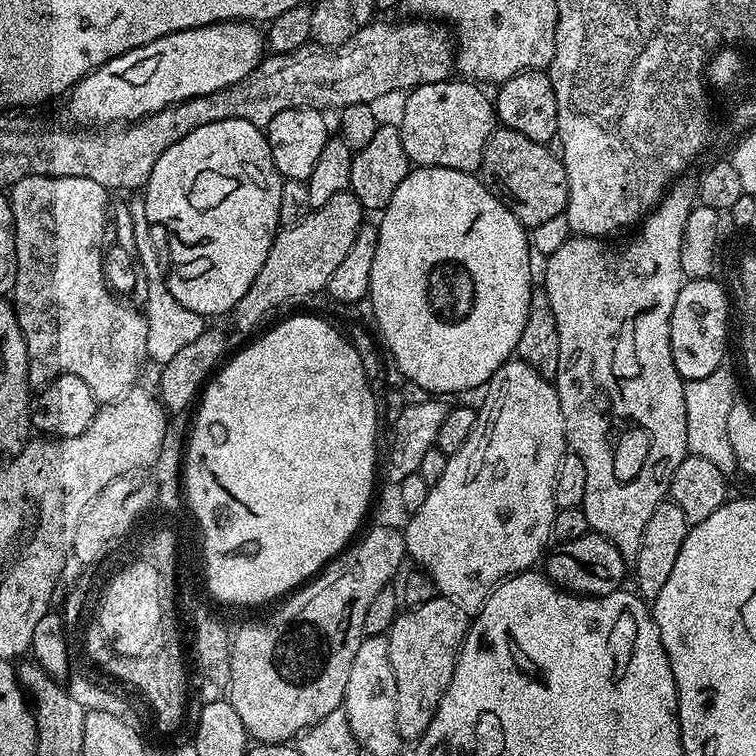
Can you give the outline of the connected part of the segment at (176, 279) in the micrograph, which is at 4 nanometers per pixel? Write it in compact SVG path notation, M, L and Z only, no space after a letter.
M223 120L222 122L210 122L210 126L198 126L191 134L186 134L182 142L174 142L158 162L150 170L148 183L142 189L142 199L144 201L144 216L147 218L149 225L156 226L161 224L168 231L168 252L172 255L172 268L167 269L166 279L170 294L186 306L186 310L194 310L194 314L211 318L211 316L227 317L235 309L237 302L250 290L250 282L258 278L258 270L262 270L262 262L266 262L266 254L270 254L270 246L274 242L276 233L280 228L280 215L278 206L282 203L282 186L284 180L280 171L274 166L274 158L270 154L268 137L265 129L254 126L245 120Z

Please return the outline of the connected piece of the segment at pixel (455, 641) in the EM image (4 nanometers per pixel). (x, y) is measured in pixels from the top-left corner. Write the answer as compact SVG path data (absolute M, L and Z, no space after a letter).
M437 598L401 611L388 629L386 635L390 646L390 662L394 666L396 721L401 741L419 741L426 726L430 726L438 710L438 702L442 702L442 694L446 694L446 686L450 686L469 623L469 613L459 604Z

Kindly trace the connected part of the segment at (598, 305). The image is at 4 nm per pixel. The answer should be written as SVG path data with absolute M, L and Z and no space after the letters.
M677 183L665 193L664 199L644 217L642 223L635 229L636 237L633 240L628 240L625 244L611 244L613 241L608 238L599 236L577 236L573 235L566 242L566 246L561 246L558 250L554 250L554 254L550 254L543 261L544 264L544 284L542 290L550 298L550 306L554 306L554 318L558 322L558 370L554 377L556 393L558 394L558 402L562 406L562 422L564 423L564 438L567 447L575 452L578 458L582 458L582 466L586 466L586 494L584 495L584 503L582 505L586 514L586 522L591 531L597 532L599 536L604 536L610 542L614 542L614 546L618 546L618 550L623 554L625 561L635 561L638 550L642 546L642 530L646 530L646 522L650 522L650 514L654 514L654 510L658 510L658 506L669 495L672 487L672 475L674 470L678 470L678 466L683 462L684 457L689 455L687 448L687 418L686 418L686 398L683 397L685 380L678 374L678 370L674 366L674 358L672 357L672 347L670 346L670 318L674 314L674 302L678 302L678 290L680 285L684 283L686 277L682 270L682 258L680 251L682 250L682 234L686 226L686 218L690 218L690 210L694 207L694 188L691 183Z

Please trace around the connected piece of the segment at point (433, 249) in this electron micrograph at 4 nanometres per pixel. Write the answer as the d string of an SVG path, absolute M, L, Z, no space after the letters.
M417 167L415 170L409 171L406 178L402 178L402 186L398 186L398 190L394 190L394 198L390 198L390 202L384 207L384 211L378 220L380 233L378 234L378 254L374 258L374 270L370 270L370 286L368 287L368 296L372 300L372 312L376 315L376 324L380 327L379 335L382 337L383 347L386 349L387 355L394 358L394 362L398 362L398 370L403 374L405 381L410 385L417 384L424 394L444 394L440 392L464 392L467 388L483 389L487 385L490 377L497 372L501 366L515 353L518 346L518 338L522 338L522 326L526 326L526 314L530 306L530 298L534 291L532 285L532 260L534 261L534 253L530 247L530 236L523 224L520 223L514 213L504 204L500 197L491 191L479 175L463 172L462 170L450 170L449 168L426 168Z

